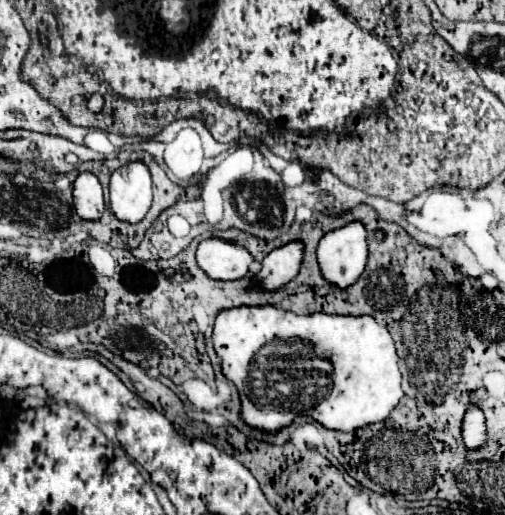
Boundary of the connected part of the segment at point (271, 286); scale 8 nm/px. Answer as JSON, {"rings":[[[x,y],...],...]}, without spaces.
{"rings":[[[302,240],[286,242],[286,246],[272,250],[262,260],[262,268],[256,274],[254,282],[264,290],[278,290],[298,274],[302,258],[304,258]]]}

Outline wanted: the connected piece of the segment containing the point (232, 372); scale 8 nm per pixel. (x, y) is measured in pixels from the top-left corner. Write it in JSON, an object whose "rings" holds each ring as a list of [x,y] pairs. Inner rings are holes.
{"rings":[[[272,304],[238,306],[238,308],[218,312],[214,322],[212,342],[216,354],[222,358],[224,376],[232,380],[240,392],[244,422],[248,426],[262,428],[266,432],[278,432],[280,428],[290,424],[298,414],[312,416],[314,420],[318,420],[330,430],[352,432],[366,424],[386,420],[386,416],[398,406],[400,398],[404,396],[402,374],[398,368],[400,358],[392,334],[388,332],[386,326],[378,324],[372,316],[344,316],[344,314],[330,316],[326,312],[298,316],[290,310],[282,310]],[[268,346],[272,346],[270,352],[266,352],[270,354],[270,374],[266,374],[266,370],[254,370],[254,362],[258,362],[258,354],[262,354],[262,350],[266,350]],[[308,354],[310,356],[318,354],[332,362],[332,380],[314,380],[310,372],[302,368],[308,362]]]}

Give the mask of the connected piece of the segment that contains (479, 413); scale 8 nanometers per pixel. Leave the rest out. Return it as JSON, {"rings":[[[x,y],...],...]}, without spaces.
{"rings":[[[468,404],[462,424],[460,424],[460,436],[468,450],[480,450],[488,442],[488,428],[486,428],[486,416],[484,410],[476,404]]]}

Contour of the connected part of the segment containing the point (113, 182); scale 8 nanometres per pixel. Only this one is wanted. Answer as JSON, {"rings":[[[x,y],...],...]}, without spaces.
{"rings":[[[142,160],[120,166],[110,176],[110,208],[116,218],[140,222],[152,202],[152,178]]]}

